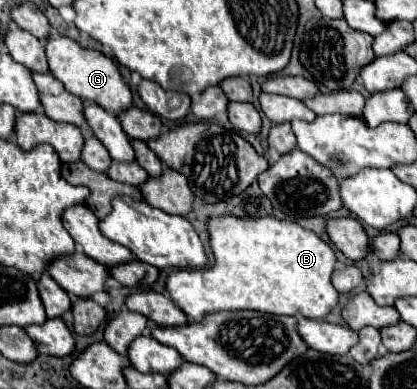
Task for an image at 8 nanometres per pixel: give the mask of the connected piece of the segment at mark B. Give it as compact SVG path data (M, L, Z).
M220 215L210 217L208 223L210 247L214 263L204 269L180 269L166 277L166 291L172 301L186 313L190 321L200 321L210 311L264 311L274 315L292 315L322 319L338 303L338 291L330 283L330 275L336 267L336 257L328 243L316 233L300 227L294 221L280 221L276 217L234 217Z

